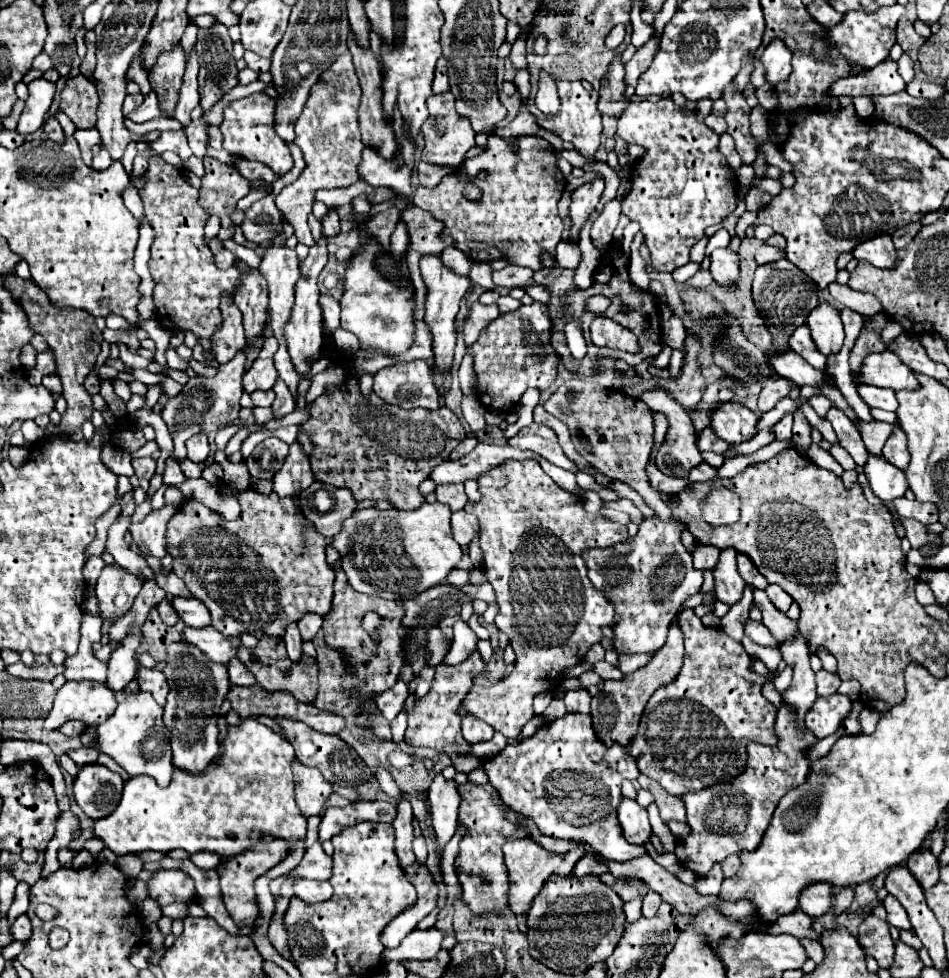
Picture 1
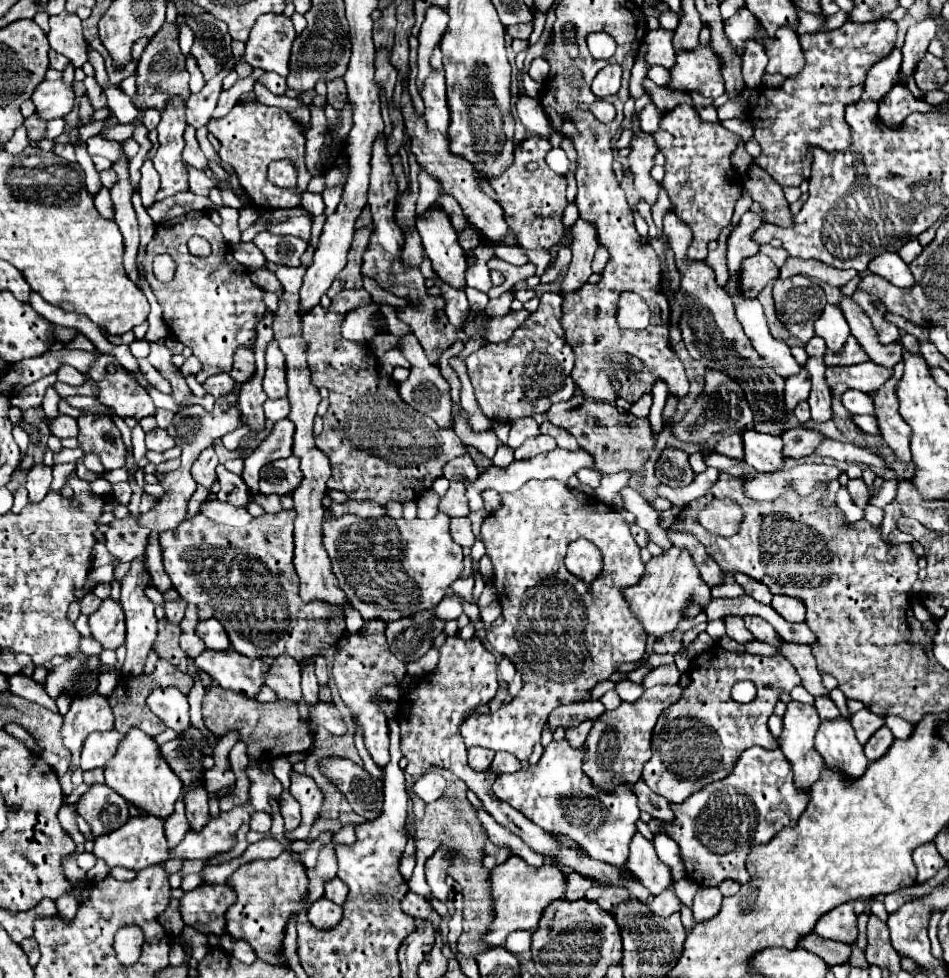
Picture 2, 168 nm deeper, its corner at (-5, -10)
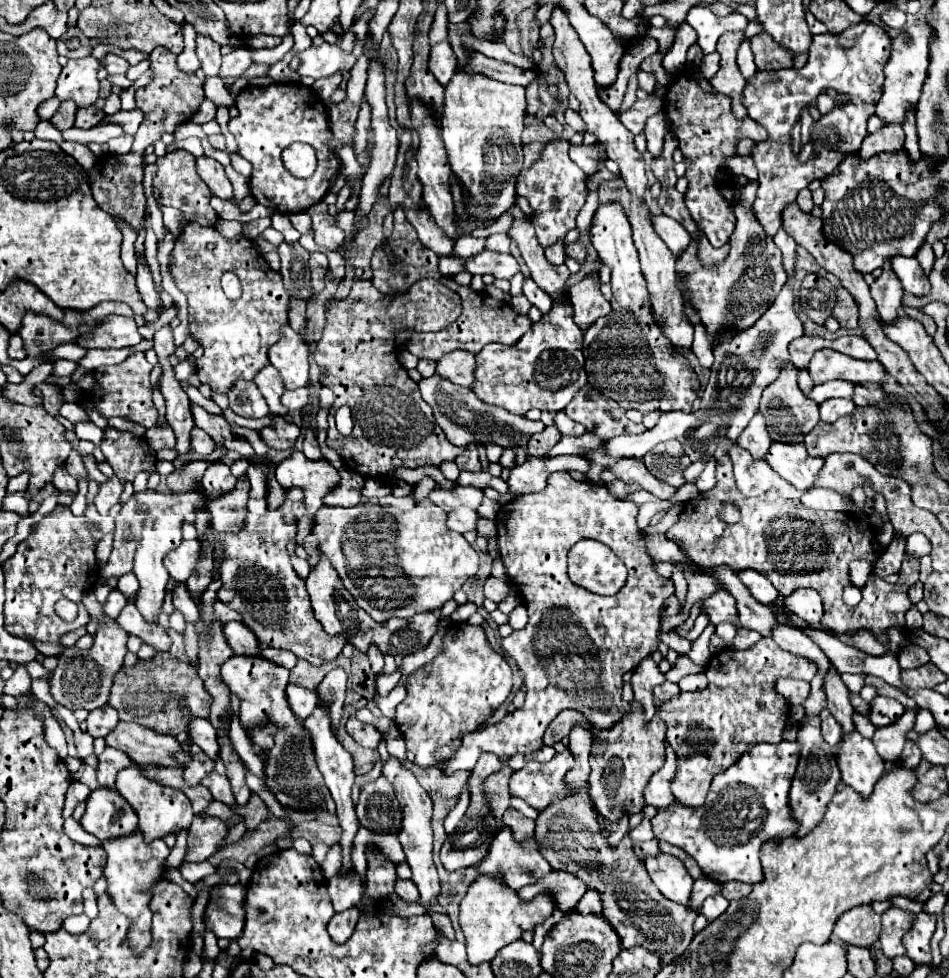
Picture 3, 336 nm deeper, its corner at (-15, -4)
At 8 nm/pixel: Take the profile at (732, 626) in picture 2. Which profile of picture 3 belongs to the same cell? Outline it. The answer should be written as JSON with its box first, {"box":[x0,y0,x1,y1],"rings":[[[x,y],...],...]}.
{"box":[673,590,741,636],"rings":[[[717,590],[715,594],[711,594],[709,598],[703,598],[699,602],[693,604],[689,618],[673,632],[680,636],[685,636],[693,627],[695,618],[699,614],[707,614],[711,624],[719,624],[719,622],[735,622],[737,628],[741,628],[741,622],[737,620],[737,610],[735,610],[735,598],[731,598],[731,594],[727,594],[727,590]]]}

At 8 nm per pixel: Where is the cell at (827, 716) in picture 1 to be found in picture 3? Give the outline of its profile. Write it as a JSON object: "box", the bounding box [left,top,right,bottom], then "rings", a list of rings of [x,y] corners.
{"box":[837,732,885,798],"rings":[[[859,732],[843,736],[839,742],[837,764],[843,784],[851,786],[863,798],[871,796],[873,786],[885,772],[885,762],[877,754],[873,742],[863,738]]]}

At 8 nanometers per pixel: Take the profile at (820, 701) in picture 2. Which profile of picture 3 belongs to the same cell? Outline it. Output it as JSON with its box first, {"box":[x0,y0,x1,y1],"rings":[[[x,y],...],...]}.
{"box":[823,716,841,746],"rings":[[[829,716],[827,720],[823,720],[823,738],[831,746],[835,746],[839,742],[839,738],[841,738],[841,726],[839,726],[839,722],[833,716]]]}

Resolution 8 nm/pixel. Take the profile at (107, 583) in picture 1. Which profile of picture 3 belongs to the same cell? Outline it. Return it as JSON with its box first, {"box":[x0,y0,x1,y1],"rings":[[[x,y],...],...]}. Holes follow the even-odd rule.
{"box":[49,590,127,712],"rings":[[[87,590],[87,594],[83,596],[83,604],[93,618],[103,620],[103,626],[95,634],[93,646],[87,652],[75,652],[73,648],[61,652],[55,674],[51,676],[51,684],[49,684],[49,692],[51,692],[53,700],[57,704],[69,708],[71,712],[75,712],[79,708],[95,710],[95,708],[101,708],[101,706],[107,704],[109,690],[111,690],[111,684],[113,684],[113,676],[117,674],[117,670],[121,670],[123,656],[127,654],[127,648],[125,648],[127,632],[121,630],[121,626],[115,620],[109,620],[103,614],[103,606],[101,606],[101,602],[97,602],[97,598],[93,598],[91,590]],[[75,654],[79,654],[79,656],[75,656]],[[75,658],[77,658],[77,664],[75,664]],[[85,660],[91,660],[93,664],[83,664]]]}

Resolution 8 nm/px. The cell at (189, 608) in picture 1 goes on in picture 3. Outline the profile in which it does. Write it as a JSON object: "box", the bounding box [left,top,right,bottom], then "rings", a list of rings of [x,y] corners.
{"box":[223,622,261,656],"rings":[[[229,622],[229,624],[225,624],[223,632],[235,654],[255,656],[261,652],[259,640],[255,638],[255,634],[251,634],[251,630],[247,630],[247,626],[243,626],[239,622]]]}

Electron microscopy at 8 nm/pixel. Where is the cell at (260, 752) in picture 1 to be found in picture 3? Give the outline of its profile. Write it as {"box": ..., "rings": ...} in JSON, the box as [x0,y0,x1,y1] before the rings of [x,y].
{"box":[103,832,169,954],"rings":[[[135,832],[125,838],[115,838],[111,842],[103,842],[103,850],[107,852],[107,864],[103,868],[103,878],[107,880],[107,894],[109,894],[111,902],[115,904],[115,908],[133,922],[133,926],[129,930],[129,944],[135,954],[141,954],[143,950],[147,950],[147,946],[151,942],[151,932],[149,932],[149,928],[151,928],[151,910],[149,910],[151,884],[161,880],[165,860],[169,856],[169,848],[163,840],[145,844],[143,834]]]}

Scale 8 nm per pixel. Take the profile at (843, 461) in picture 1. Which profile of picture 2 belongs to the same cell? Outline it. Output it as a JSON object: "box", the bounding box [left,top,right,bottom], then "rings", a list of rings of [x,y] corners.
{"box":[847,478,869,508],"rings":[[[853,478],[853,480],[849,480],[847,490],[849,490],[853,502],[855,502],[859,508],[863,508],[863,506],[869,502],[869,494],[867,494],[869,490],[867,490],[867,484],[863,482],[863,478]]]}

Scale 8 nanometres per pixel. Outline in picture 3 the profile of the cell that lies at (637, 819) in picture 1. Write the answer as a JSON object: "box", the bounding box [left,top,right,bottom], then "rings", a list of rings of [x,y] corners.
{"box":[645,854,693,908],"rings":[[[659,854],[657,858],[647,858],[645,868],[659,888],[659,892],[675,904],[691,908],[691,886],[693,878],[681,860],[669,854]]]}

